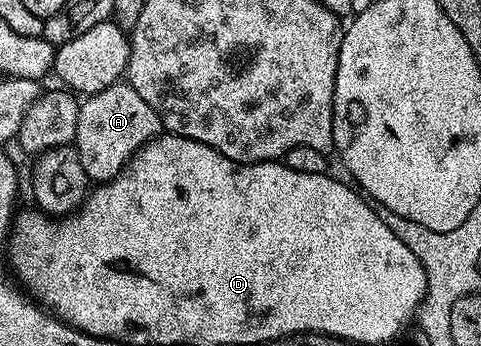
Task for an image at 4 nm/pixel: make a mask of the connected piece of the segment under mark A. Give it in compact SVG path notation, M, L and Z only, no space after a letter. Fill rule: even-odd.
M117 83L87 96L79 104L79 118L72 144L80 155L87 178L94 183L105 183L129 165L139 147L153 141L162 132L162 121L156 111L152 111L152 107L148 107L148 103L136 95L131 85Z

